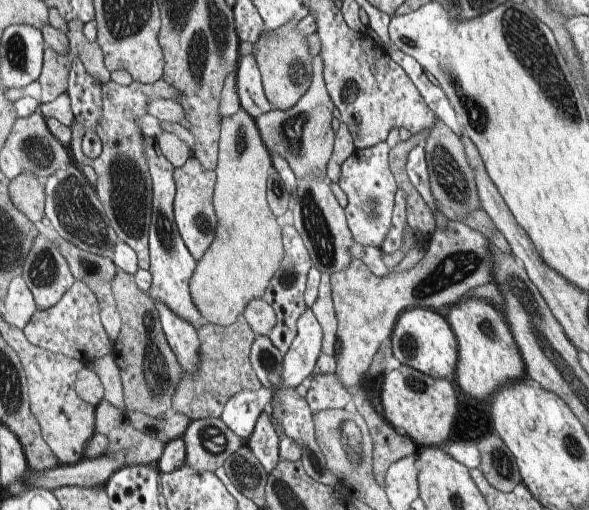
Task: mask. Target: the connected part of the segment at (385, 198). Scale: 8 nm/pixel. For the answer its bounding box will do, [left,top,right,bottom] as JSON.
[337,142,397,247]

